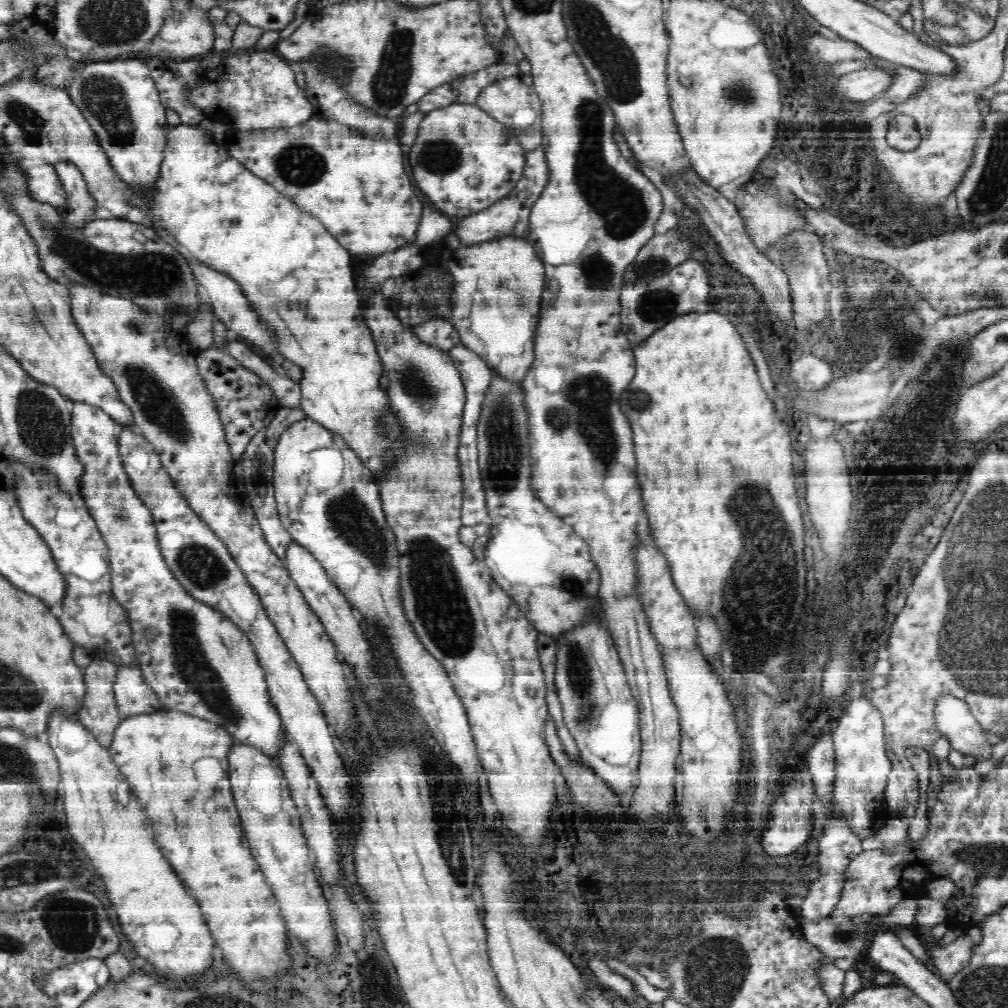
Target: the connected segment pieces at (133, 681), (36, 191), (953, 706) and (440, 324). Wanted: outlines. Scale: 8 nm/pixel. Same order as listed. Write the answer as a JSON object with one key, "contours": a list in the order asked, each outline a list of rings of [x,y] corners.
{"contours":[[[[139,665],[117,666],[113,691],[118,712],[123,720],[139,714],[152,714],[164,707],[153,688],[146,684]]],[[[54,165],[32,166],[25,168],[29,177],[29,194],[38,201],[46,201],[48,204],[62,206],[66,204],[66,190],[58,178]]],[[[952,695],[938,697],[933,708],[937,731],[957,750],[978,761],[992,757],[993,748],[965,700]]],[[[428,319],[428,322],[420,323],[420,326],[411,327],[411,330],[422,343],[447,353],[461,345],[459,333],[451,321]]]]}

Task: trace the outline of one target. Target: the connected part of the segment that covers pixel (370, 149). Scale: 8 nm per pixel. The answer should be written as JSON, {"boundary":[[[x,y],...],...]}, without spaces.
{"boundary":[[[317,116],[292,128],[271,132],[250,129],[248,132],[254,132],[254,138],[250,136],[250,140],[242,140],[230,148],[234,158],[278,192],[290,197],[302,210],[315,216],[353,257],[359,254],[378,256],[413,244],[425,201],[417,189],[412,188],[405,151],[397,138],[370,140],[351,127]]]}

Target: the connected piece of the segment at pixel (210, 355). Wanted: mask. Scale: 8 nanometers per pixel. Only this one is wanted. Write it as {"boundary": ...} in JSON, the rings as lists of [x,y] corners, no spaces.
{"boundary":[[[205,349],[195,357],[195,361],[209,395],[216,404],[232,458],[240,460],[252,437],[268,426],[270,408],[281,405],[262,379],[240,366],[224,349]]]}

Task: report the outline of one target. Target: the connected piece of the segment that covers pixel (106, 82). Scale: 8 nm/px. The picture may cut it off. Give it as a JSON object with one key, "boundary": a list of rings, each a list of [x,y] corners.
{"boundary":[[[136,57],[84,63],[83,70],[74,76],[65,91],[96,133],[98,143],[106,151],[118,176],[139,194],[150,194],[156,188],[161,164],[165,159],[167,134],[172,126],[168,124],[165,105],[160,103],[159,93],[147,65]]]}

